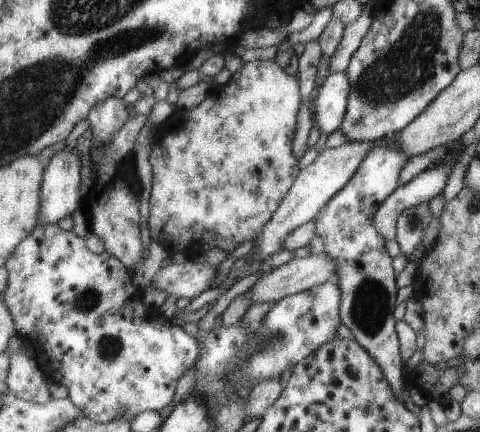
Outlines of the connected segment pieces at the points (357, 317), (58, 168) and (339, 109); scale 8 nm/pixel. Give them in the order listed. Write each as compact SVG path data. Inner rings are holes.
M393 137L375 141L373 150L358 167L355 176L319 212L321 218L317 222L317 236L323 239L325 252L339 264L336 280L343 292L341 313L344 325L359 344L373 355L395 396L404 402L405 392L409 395L410 374L402 355L398 322L393 312L397 308L397 274L391 264L393 258L385 248L387 239L375 228L375 214L399 188L398 176L409 162L409 156L392 141Z
M68 147L55 154L51 162L46 165L41 187L41 210L39 210L38 224L51 226L71 216L83 199L79 186L81 186L81 158L73 148Z
M347 71L331 73L323 82L314 100L316 122L321 134L330 135L341 129L349 96L351 80Z

